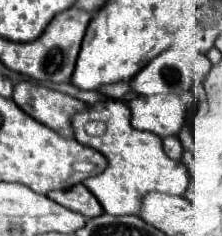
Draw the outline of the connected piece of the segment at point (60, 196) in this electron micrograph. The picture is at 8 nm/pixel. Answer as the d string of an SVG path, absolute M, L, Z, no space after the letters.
M77 184L69 190L57 190L57 192L49 192L47 198L55 200L57 204L63 204L65 208L69 210L75 210L87 218L95 218L99 214L103 214L103 208L101 204L97 202L97 198L83 186L83 184Z

